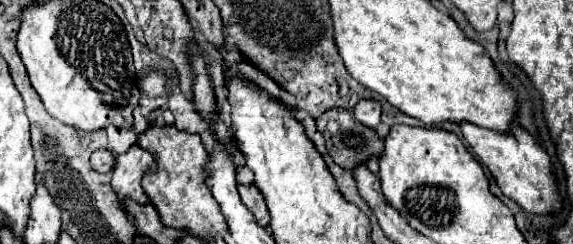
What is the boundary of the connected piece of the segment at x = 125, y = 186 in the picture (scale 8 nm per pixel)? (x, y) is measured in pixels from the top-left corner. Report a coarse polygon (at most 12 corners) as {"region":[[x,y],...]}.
{"region":[[133,144],[117,156],[113,190],[123,200],[147,204],[141,188],[155,170],[151,152]]}

